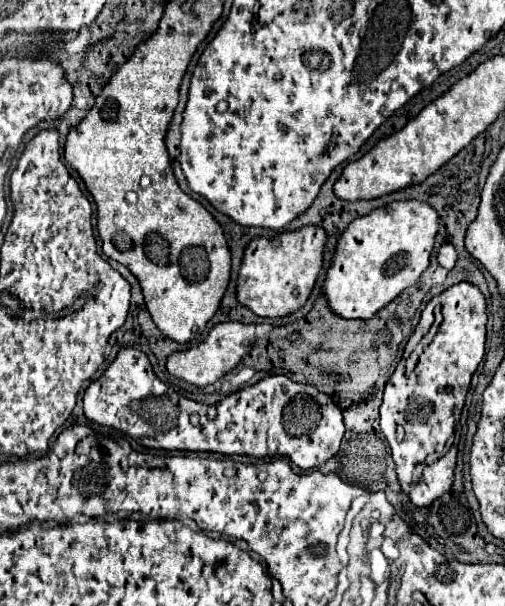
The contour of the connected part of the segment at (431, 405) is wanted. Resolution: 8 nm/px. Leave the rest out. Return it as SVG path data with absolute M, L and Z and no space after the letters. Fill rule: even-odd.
M458 283L436 295L421 312L420 320L408 339L404 359L396 367L396 379L390 377L384 389L384 403L380 407L380 429L390 443L392 459L396 463L398 481L402 487L412 479L414 469L432 453L442 453L456 423L470 389L470 379L484 357L486 341L486 299L472 283ZM436 305L442 309L442 323L430 345L424 347L414 371L404 375L404 359L421 342L434 322ZM432 349L432 351L430 351Z

